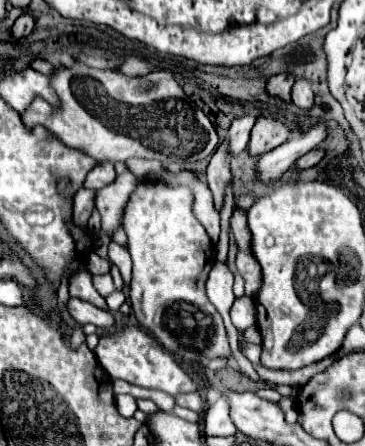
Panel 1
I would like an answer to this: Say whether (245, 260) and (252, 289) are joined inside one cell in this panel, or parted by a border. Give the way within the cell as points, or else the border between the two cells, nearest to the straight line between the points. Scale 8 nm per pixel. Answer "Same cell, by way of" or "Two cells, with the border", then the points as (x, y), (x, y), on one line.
Same cell, by way of (255, 273)

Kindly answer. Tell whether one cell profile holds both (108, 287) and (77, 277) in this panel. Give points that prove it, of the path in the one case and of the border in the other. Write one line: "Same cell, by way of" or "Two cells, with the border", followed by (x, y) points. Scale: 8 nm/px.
Two cells, with the border (93, 275), (94, 286), (96, 287), (96, 290), (98, 290), (98, 292), (100, 293), (100, 296), (102, 296), (102, 298), (105, 299)

